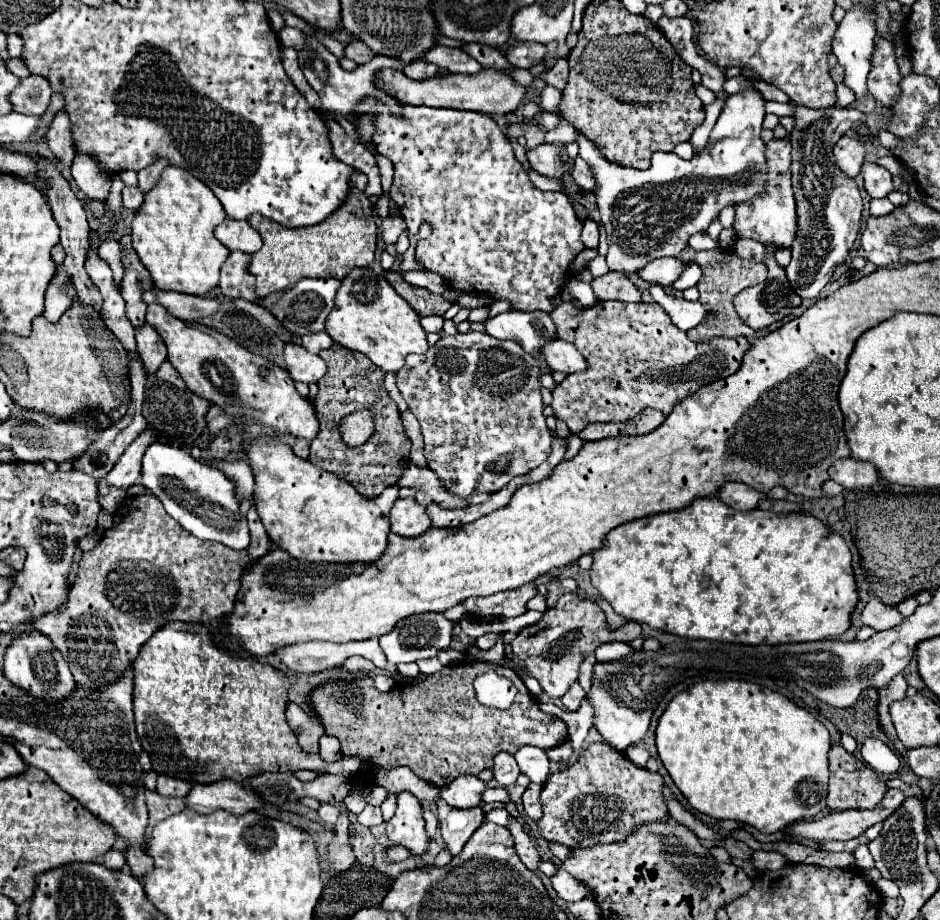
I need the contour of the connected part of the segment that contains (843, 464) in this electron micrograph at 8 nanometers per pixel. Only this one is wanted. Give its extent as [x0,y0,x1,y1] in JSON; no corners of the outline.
[830,457,878,489]

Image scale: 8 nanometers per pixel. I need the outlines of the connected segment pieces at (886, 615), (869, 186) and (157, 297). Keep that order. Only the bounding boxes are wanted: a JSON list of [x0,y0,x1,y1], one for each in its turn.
[[860,595,904,631],[862,163,894,197],[142,289,222,321]]

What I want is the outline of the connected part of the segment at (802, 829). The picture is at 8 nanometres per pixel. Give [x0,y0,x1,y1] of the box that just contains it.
[784,789,904,843]

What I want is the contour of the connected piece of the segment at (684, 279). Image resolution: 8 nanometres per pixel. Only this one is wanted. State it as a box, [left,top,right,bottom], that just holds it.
[672,263,702,289]

